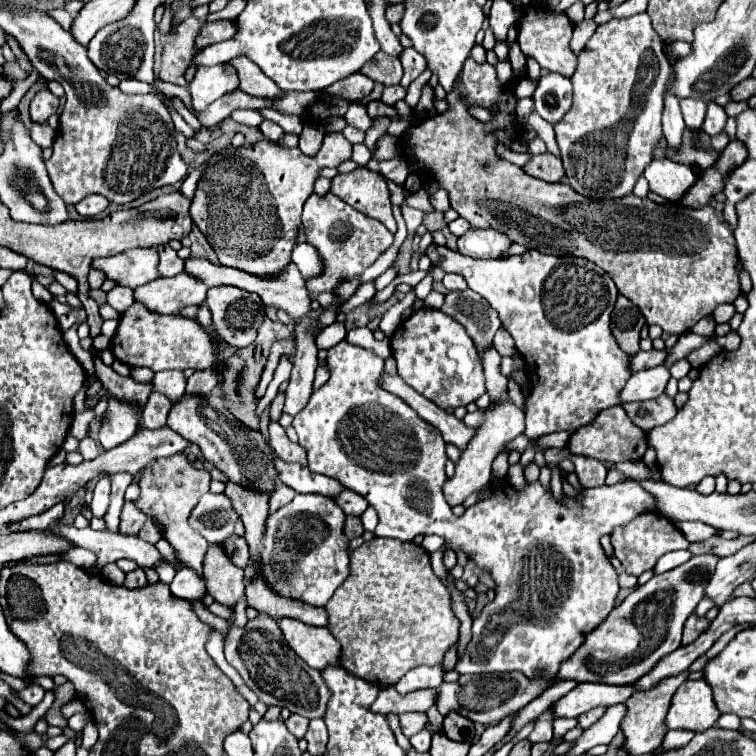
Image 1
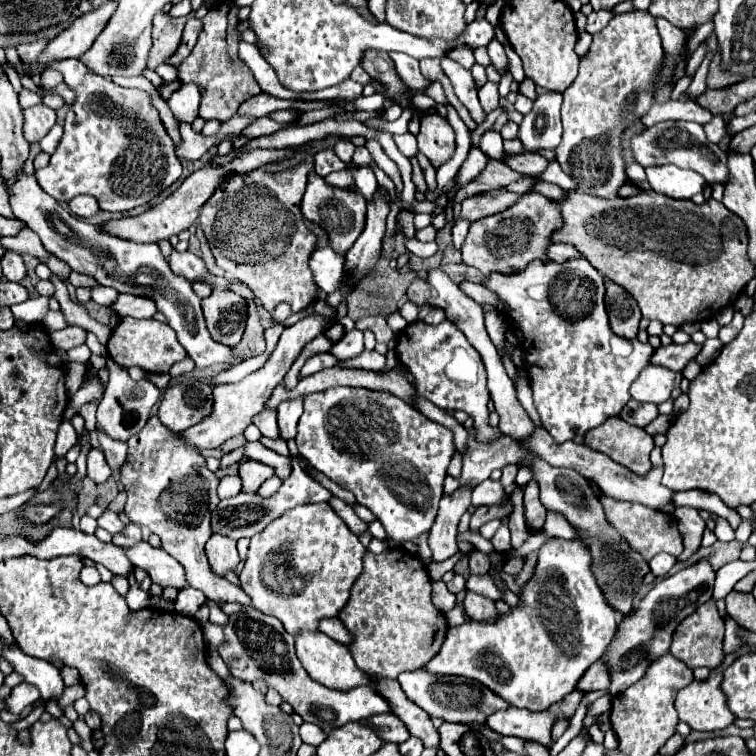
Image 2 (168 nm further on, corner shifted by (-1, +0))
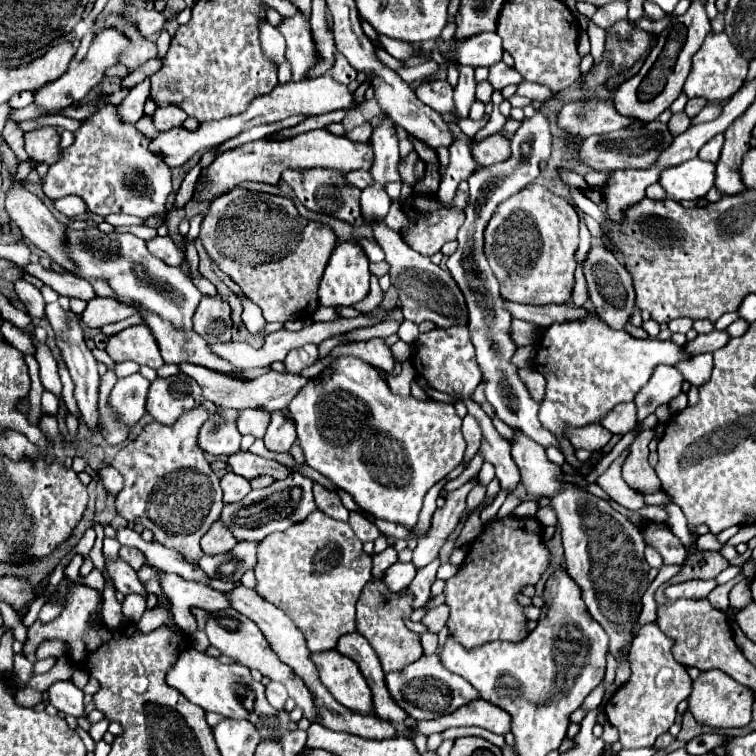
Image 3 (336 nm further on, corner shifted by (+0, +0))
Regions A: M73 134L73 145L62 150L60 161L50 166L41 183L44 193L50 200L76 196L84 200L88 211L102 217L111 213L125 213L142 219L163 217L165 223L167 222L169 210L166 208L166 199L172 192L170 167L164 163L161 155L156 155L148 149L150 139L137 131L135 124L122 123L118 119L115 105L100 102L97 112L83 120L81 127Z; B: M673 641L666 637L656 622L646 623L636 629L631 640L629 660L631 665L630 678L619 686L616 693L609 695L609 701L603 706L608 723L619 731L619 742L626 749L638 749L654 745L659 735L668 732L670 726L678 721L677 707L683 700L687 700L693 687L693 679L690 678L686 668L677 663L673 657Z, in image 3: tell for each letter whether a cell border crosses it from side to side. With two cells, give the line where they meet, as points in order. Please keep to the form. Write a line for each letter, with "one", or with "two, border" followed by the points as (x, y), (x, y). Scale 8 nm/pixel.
A: one
B: one

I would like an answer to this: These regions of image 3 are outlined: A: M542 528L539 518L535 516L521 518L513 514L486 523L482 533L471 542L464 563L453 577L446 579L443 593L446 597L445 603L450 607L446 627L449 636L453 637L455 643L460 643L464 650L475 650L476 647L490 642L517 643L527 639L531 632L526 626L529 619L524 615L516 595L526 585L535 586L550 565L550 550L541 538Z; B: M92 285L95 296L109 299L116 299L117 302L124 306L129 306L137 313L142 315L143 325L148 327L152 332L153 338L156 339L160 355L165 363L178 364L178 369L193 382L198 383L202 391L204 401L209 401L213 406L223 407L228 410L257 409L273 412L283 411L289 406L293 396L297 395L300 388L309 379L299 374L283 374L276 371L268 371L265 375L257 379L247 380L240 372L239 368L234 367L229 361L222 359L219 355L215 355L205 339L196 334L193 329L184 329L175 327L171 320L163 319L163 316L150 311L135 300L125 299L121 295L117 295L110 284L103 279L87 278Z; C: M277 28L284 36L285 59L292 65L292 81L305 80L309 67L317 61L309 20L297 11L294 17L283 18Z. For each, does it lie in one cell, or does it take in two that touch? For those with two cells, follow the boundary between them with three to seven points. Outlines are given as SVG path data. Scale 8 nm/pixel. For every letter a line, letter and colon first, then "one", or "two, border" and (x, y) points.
A: one
B: two, border (178, 364), (180, 362), (191, 362), (227, 374), (230, 377), (246, 380)
C: one

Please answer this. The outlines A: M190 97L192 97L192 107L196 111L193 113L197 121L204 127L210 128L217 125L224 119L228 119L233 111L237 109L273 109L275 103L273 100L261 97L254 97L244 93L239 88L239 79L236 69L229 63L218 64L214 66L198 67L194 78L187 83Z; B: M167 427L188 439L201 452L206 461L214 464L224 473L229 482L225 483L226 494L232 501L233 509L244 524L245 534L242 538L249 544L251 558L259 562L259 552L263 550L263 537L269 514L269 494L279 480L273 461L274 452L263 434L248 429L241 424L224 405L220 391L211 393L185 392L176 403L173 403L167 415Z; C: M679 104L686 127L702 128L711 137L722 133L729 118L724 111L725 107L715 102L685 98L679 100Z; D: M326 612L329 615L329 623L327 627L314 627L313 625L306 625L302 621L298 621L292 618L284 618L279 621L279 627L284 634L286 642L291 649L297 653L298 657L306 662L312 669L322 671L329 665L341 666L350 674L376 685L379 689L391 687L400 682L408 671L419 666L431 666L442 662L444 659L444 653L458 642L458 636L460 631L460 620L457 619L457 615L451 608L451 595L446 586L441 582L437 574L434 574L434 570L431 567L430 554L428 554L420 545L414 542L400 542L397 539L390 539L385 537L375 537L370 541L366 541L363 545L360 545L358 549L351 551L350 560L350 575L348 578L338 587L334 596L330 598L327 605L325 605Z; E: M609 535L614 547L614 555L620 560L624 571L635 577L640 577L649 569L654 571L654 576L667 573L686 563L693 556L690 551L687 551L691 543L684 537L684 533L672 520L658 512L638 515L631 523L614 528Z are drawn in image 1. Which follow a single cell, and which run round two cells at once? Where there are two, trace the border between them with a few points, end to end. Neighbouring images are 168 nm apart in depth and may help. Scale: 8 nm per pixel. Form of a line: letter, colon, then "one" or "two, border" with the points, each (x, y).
A: two, border (238, 88), (234, 88), (230, 92), (219, 96), (202, 110), (196, 111)
B: two, border (229, 482), (233, 481), (250, 489), (268, 494)
C: two, border (707, 101), (706, 115), (703, 118), (701, 127)
D: two, border (327, 627), (340, 644), (341, 665)
E: two, border (686, 550), (678, 549), (665, 553), (653, 565), (652, 569)

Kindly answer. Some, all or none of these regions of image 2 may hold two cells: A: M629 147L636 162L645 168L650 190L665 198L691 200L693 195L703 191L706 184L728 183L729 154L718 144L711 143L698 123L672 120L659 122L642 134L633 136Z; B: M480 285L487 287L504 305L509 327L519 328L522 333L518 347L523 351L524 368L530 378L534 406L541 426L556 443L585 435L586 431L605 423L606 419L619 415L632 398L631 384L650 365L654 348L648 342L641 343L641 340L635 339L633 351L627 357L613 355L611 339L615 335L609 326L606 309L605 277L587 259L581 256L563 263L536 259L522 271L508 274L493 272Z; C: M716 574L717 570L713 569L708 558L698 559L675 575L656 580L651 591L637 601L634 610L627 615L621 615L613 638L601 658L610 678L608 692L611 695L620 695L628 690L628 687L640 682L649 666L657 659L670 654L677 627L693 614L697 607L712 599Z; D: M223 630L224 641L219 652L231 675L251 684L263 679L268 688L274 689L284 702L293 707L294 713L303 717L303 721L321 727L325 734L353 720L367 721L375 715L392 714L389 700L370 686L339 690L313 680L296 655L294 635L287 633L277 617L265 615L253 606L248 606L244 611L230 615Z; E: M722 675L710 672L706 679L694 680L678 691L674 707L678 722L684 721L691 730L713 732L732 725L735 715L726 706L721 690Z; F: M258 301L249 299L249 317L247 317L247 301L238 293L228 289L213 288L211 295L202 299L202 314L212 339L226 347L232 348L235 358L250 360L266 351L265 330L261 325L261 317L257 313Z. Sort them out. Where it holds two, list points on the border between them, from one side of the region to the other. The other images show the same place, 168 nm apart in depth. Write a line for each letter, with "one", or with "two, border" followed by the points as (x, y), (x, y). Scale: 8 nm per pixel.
A: two, border (645, 168), (647, 166), (667, 163), (676, 164), (696, 171), (703, 177), (706, 183)
B: one
C: one
D: one
E: one
F: two, border (247, 317), (240, 341), (232, 348)

